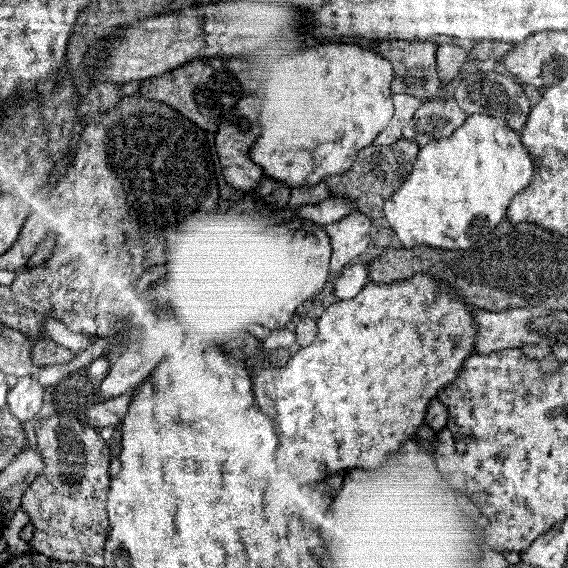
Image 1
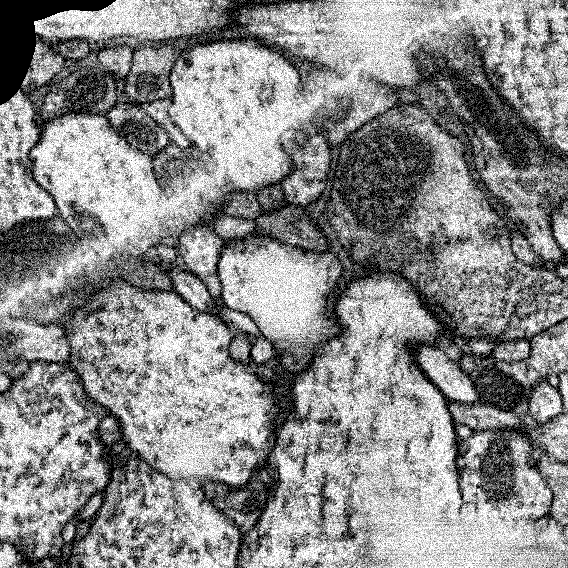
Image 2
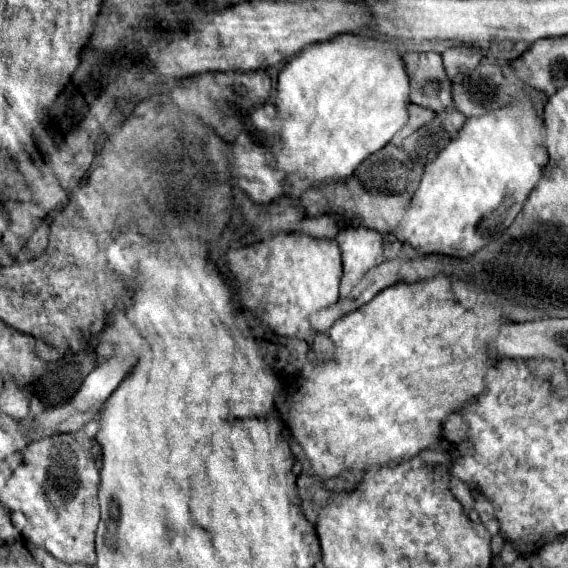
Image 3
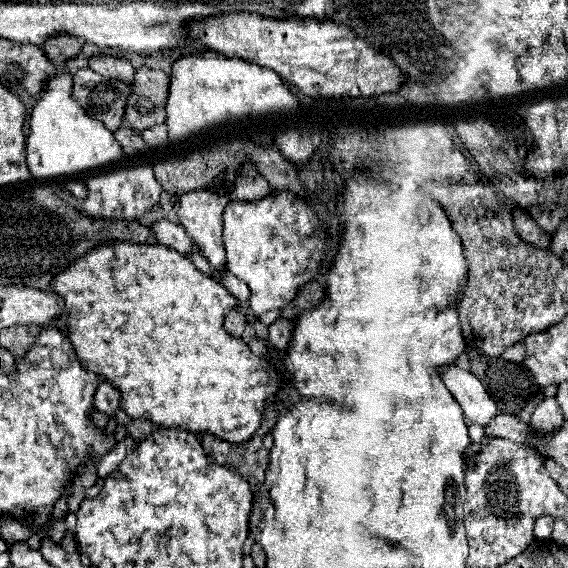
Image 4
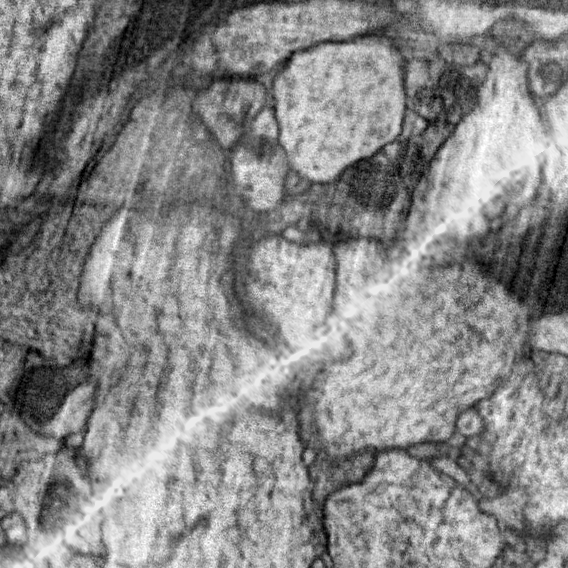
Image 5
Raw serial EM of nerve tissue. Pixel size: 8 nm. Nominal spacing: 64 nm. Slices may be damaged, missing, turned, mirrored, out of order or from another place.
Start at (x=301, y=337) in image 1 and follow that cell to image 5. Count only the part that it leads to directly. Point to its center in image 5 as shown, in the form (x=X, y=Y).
(x=341, y=349)

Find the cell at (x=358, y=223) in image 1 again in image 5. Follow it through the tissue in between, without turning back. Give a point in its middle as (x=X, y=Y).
(x=359, y=264)

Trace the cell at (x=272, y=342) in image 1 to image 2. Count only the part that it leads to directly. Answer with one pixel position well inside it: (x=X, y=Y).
(x=262, y=351)

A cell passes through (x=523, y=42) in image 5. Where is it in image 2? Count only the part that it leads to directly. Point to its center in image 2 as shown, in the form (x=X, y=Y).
(x=73, y=49)

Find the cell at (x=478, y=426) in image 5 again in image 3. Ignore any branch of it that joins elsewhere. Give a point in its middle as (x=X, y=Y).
(x=455, y=430)

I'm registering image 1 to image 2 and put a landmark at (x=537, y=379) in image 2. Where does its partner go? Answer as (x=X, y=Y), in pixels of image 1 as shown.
(x=31, y=382)

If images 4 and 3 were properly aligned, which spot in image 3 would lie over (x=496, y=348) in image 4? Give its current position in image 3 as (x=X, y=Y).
(x=66, y=349)

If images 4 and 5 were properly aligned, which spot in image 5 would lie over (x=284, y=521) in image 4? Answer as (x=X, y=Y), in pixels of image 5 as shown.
(x=291, y=537)

